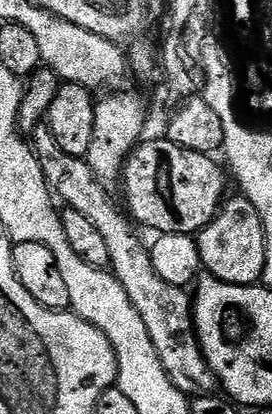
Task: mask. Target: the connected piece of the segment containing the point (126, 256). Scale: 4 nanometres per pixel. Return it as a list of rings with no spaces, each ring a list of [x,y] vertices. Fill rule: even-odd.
[[[43,122],[38,125],[38,128],[32,134],[32,147],[34,157],[40,162],[40,170],[44,170],[46,185],[50,187],[51,193],[59,201],[62,199],[61,203],[65,207],[84,214],[84,218],[89,218],[96,225],[96,231],[104,237],[104,242],[108,246],[108,258],[110,259],[110,268],[114,273],[114,277],[118,279],[120,286],[124,286],[128,298],[132,298],[132,306],[136,306],[140,318],[144,318],[144,327],[148,329],[148,338],[152,338],[152,346],[156,346],[156,354],[160,358],[160,362],[164,366],[170,381],[187,398],[209,396],[217,393],[220,388],[218,378],[204,358],[198,335],[194,329],[194,309],[192,307],[191,293],[187,289],[177,288],[168,282],[164,282],[164,278],[160,278],[160,274],[156,274],[156,266],[152,266],[147,241],[142,241],[134,233],[136,231],[135,225],[120,208],[118,210],[117,206],[114,205],[113,198],[106,193],[109,192],[107,185],[96,178],[92,166],[86,163],[83,157],[64,154],[64,150],[60,150],[60,142],[56,142],[56,134],[52,134],[49,124]]]

